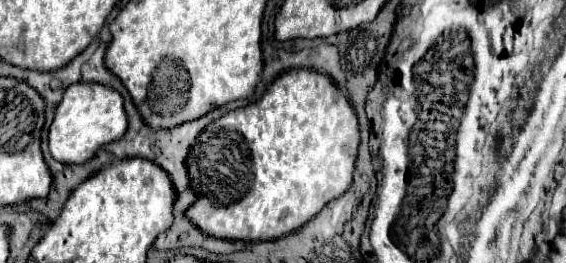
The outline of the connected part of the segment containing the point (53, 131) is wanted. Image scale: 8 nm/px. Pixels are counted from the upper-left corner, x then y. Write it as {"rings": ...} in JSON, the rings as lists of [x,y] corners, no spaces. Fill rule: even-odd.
{"rings":[[[77,82],[65,90],[55,108],[55,118],[49,128],[49,152],[63,164],[83,164],[91,160],[103,144],[119,140],[125,130],[127,116],[121,94],[97,82]]]}

